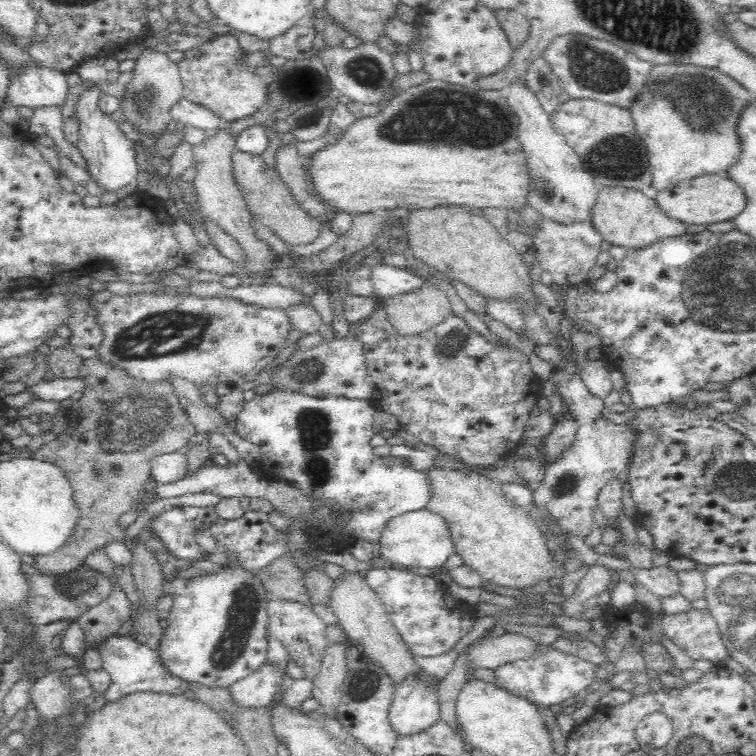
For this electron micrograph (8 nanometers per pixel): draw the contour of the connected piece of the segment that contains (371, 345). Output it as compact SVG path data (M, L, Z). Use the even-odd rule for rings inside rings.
M381 304L366 320L352 326L348 336L361 344L367 369L366 381L372 388L374 405L394 415L403 431L416 436L425 449L434 446L441 454L467 465L490 468L500 456L516 450L522 444L526 422L543 396L543 381L532 370L530 356L518 346L501 337L498 344L492 342L454 313L422 334L402 336L390 324Z

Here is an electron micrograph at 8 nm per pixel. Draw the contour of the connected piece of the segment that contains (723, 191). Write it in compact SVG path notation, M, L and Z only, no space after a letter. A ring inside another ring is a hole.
M727 171L684 179L676 186L657 190L655 199L662 214L684 224L712 224L733 219L744 210L746 201L744 192L727 175Z

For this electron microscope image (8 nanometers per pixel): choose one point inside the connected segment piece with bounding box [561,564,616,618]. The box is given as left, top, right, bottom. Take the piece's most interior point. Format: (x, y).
(598, 578)

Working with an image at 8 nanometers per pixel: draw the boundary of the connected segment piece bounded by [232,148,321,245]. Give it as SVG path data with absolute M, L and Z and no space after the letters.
M236 148L232 152L232 165L248 210L278 234L283 244L305 245L319 237L320 221L298 206L278 173L268 166L260 155L248 154Z

